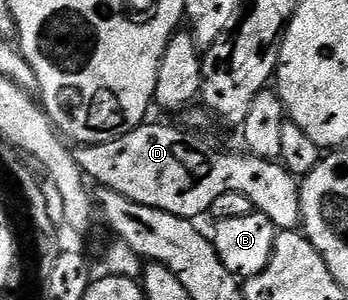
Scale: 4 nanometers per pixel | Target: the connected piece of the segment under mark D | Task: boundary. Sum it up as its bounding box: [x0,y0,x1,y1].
[74,122,302,232]

